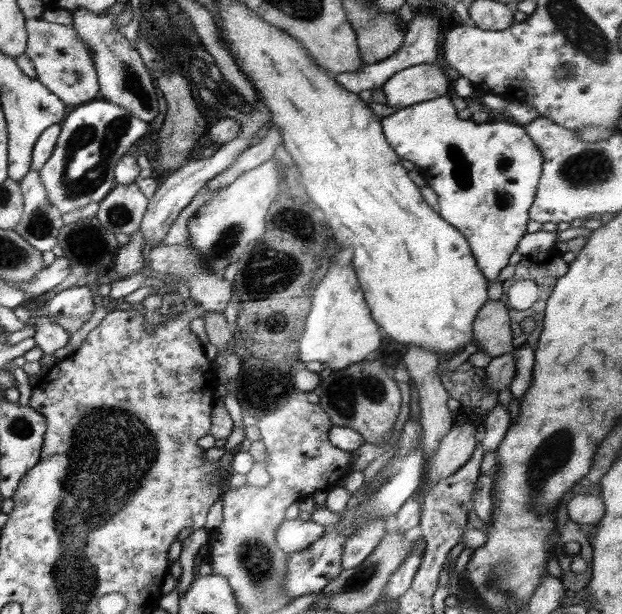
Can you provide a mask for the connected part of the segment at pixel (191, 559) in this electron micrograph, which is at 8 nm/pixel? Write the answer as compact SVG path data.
M204 527L190 534L183 544L180 559L177 560L182 566L182 574L179 579L178 595L182 597L195 579L196 566L199 555L205 554L208 545L208 531Z

